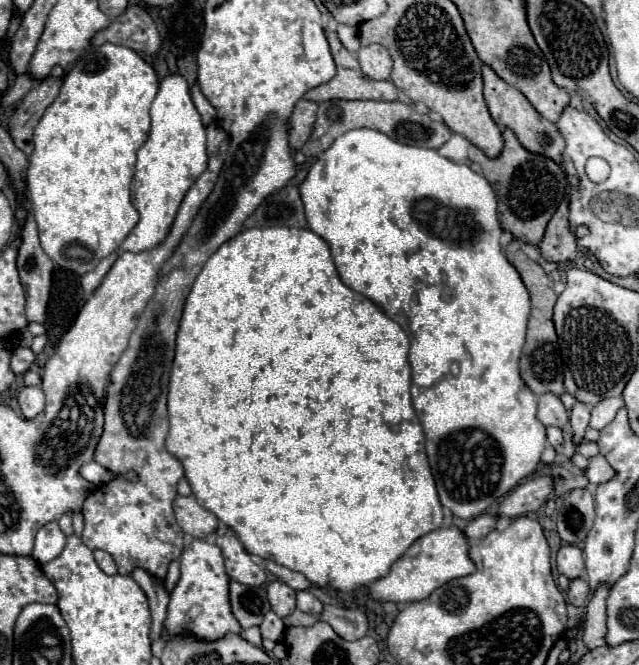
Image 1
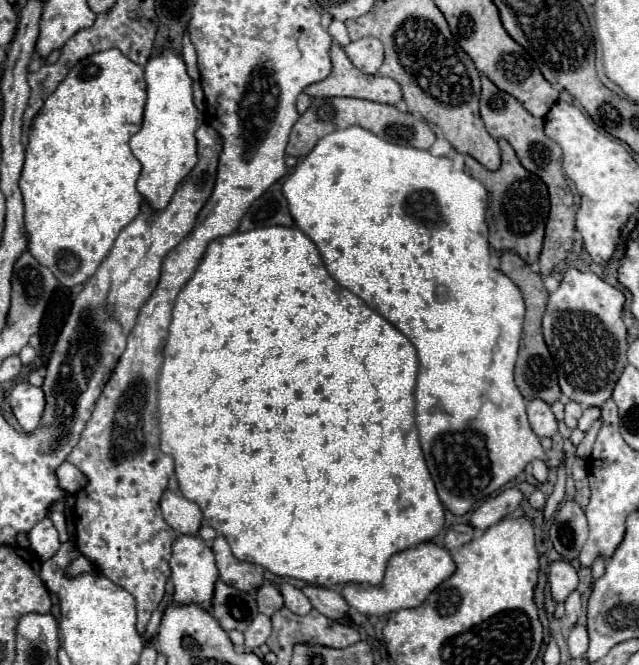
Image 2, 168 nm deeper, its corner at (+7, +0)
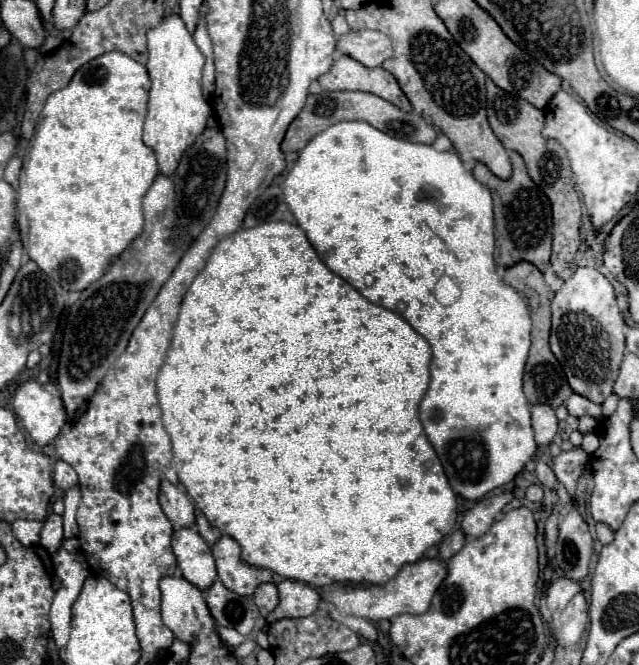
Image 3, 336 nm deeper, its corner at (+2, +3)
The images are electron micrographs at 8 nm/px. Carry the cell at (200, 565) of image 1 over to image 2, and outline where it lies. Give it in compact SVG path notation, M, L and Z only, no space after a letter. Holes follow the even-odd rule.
M178 535L172 543L170 569L172 569L172 581L174 581L174 601L176 603L196 603L208 609L212 601L214 583L218 581L218 571L216 571L212 549L206 547L206 543L200 537Z

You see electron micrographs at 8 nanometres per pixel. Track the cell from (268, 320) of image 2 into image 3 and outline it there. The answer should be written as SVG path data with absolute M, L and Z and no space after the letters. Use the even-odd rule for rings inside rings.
M265 222L265 224L259 224L255 228L247 228L247 230L241 228L235 234L225 236L215 246L215 250L209 256L205 268L197 274L197 278L189 286L189 290L187 290L187 294L183 298L183 304L181 304L181 312L179 312L177 324L173 328L173 340L171 340L169 352L167 352L167 360L161 366L159 376L157 376L157 396L159 396L159 408L161 408L161 424L165 426L167 434L171 436L171 444L173 444L173 458L169 460L167 466L161 466L161 479L165 478L163 476L163 468L173 468L177 472L181 484L185 486L187 494L193 498L193 502L197 504L197 508L205 514L205 518L209 520L209 524L213 524L223 534L235 538L241 544L241 558L247 564L269 568L269 570L273 570L275 574L283 576L283 578L293 578L293 580L299 580L299 582L303 580L305 584L311 584L311 586L327 586L327 584L333 584L333 582L385 584L385 582L389 582L399 572L399 568L403 564L419 560L429 546L441 542L447 534L450 534L455 527L458 516L457 495L451 490L451 486L447 482L447 476L445 476L443 468L441 468L441 462L439 462L433 446L429 444L427 436L423 436L423 426L421 426L421 420L419 420L419 402L425 396L427 386L429 386L429 362L431 362L431 348L429 348L427 340L423 336L419 336L399 314L395 314L395 312L391 312L387 308L381 308L377 304L371 304L365 296L361 296L343 278L337 280L337 274L331 272L319 260L315 248L311 246L311 242L307 240L305 232L297 224L289 224L289 222Z

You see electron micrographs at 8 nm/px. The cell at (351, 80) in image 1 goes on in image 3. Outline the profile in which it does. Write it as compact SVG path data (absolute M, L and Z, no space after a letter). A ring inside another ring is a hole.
M341 54L331 70L319 78L319 84L333 92L333 90L361 90L383 100L395 104L397 108L411 112L411 104L403 90L399 88L397 80L385 68L365 68L351 56Z

